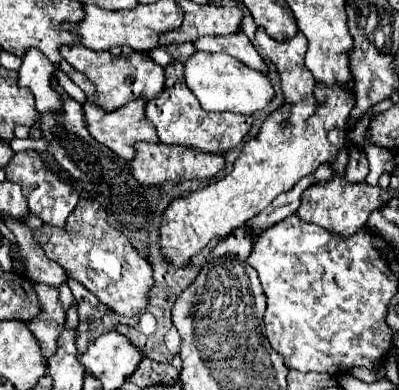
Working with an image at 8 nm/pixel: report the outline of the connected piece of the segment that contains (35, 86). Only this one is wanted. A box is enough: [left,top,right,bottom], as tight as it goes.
[20,50,62,112]

